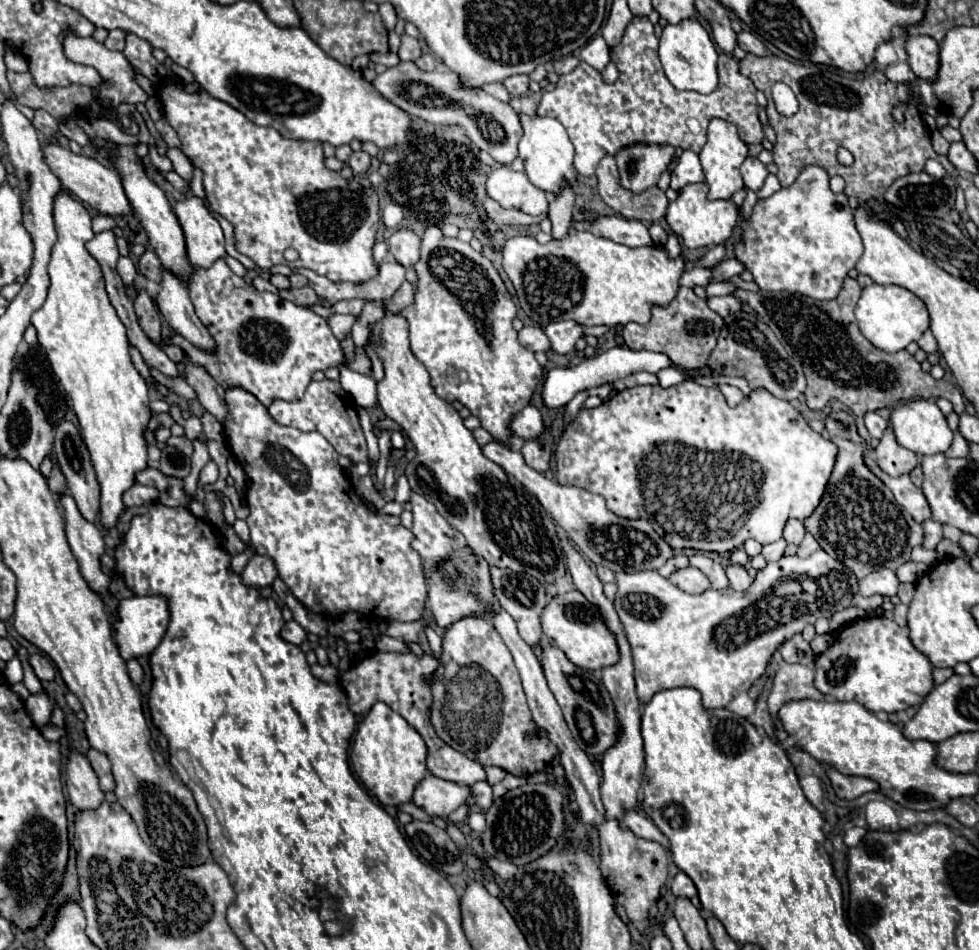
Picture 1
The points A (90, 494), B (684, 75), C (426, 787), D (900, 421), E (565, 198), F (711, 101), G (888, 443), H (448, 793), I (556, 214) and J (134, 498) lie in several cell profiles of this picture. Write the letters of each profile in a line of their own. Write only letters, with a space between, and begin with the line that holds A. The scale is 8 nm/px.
A
B
C H
D
E I
F
G
J

